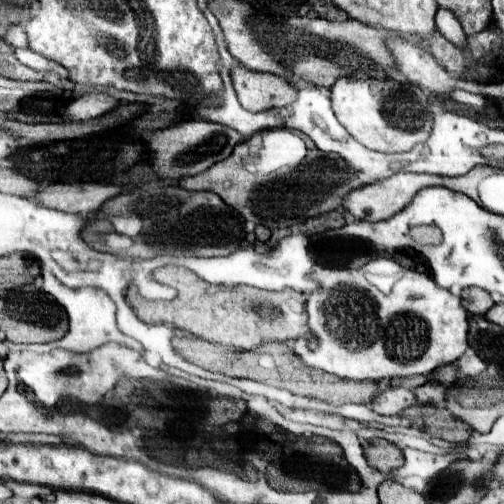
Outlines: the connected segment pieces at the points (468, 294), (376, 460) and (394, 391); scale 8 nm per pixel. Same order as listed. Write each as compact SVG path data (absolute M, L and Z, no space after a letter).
M482 288L462 290L462 300L464 300L464 308L474 316L484 316L494 306L494 300L490 298L490 294L486 294L486 290Z
M370 440L370 444L364 448L364 456L380 472L396 470L404 464L404 454L398 450L398 446L390 444L388 440Z
M388 388L380 394L376 394L374 400L370 402L372 410L376 414L382 414L382 416L402 414L402 410L412 406L412 404L416 404L416 396L408 388Z

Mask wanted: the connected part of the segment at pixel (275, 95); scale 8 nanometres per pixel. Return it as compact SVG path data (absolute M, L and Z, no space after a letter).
M236 66L232 70L232 84L240 104L250 112L284 108L296 98L296 90L282 78L274 74L252 72L244 66Z

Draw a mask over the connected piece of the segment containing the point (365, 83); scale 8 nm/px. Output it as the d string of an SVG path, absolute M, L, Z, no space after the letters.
M340 78L332 86L332 108L340 124L366 148L376 152L408 152L416 144L428 140L432 130L432 114L428 96L410 84L398 82L396 94L396 80L346 80Z

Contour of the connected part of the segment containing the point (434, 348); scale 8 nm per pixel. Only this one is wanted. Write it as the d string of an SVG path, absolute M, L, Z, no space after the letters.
M376 256L372 258L368 264L364 264L362 268L338 268L338 270L328 270L324 268L320 274L318 274L318 284L320 288L316 292L312 292L308 296L308 302L306 302L306 312L308 312L308 326L312 330L312 334L316 336L318 340L318 348L316 350L310 350L310 352L304 352L300 354L300 360L312 368L318 368L318 370L324 370L324 372L330 372L334 376L342 376L342 378L348 378L348 380L384 380L384 378L394 378L394 376L414 376L414 374L430 374L432 370L436 370L438 366L444 366L444 364L452 364L456 362L468 348L468 314L466 310L462 308L462 302L460 302L460 296L454 296L450 294L448 290L436 286L436 282L426 276L426 274L420 274L420 272L414 272L410 268L404 268L400 266L396 260L392 258L386 258L386 256Z

